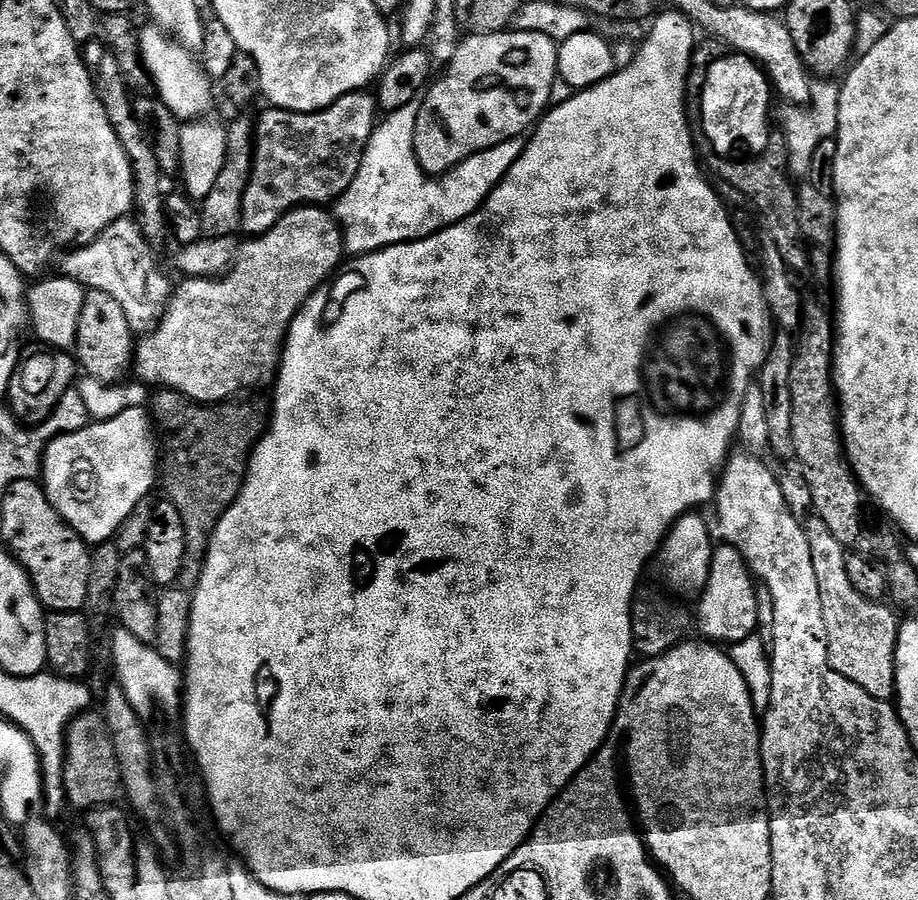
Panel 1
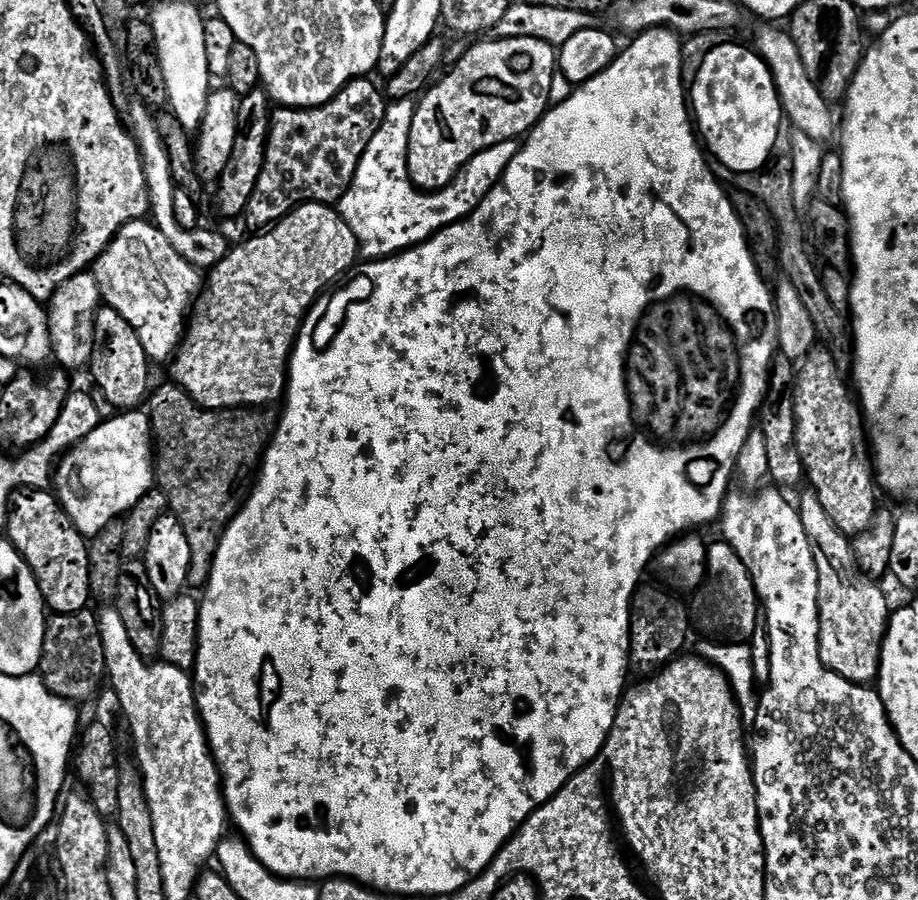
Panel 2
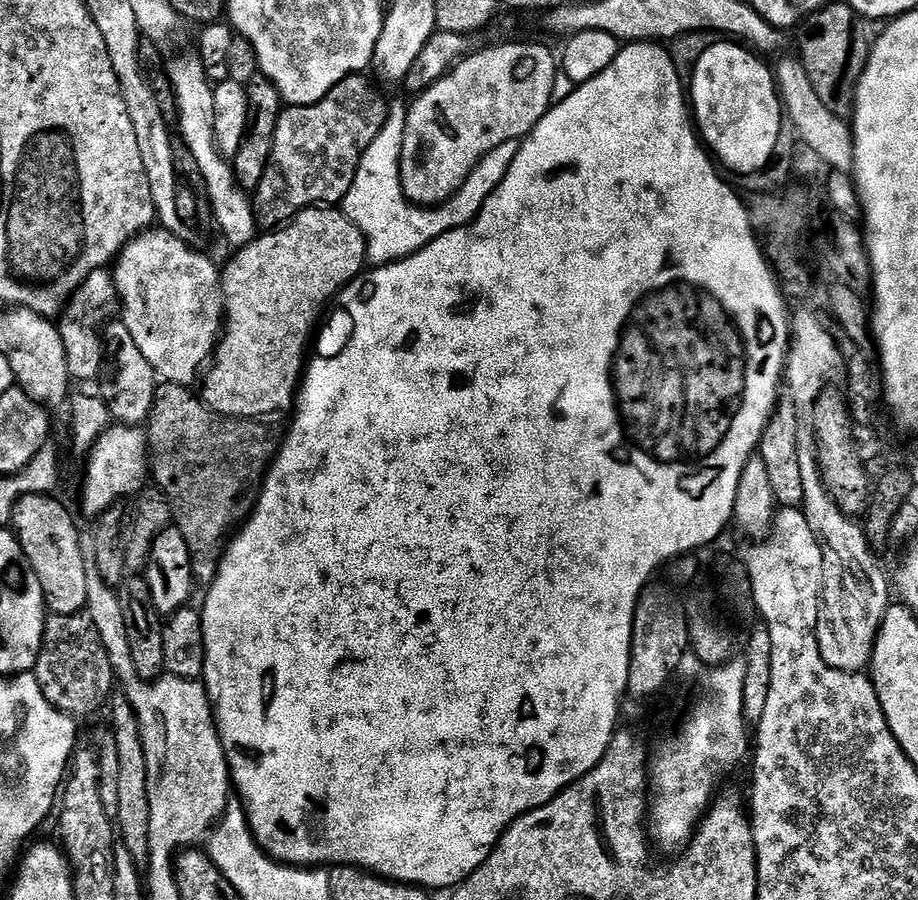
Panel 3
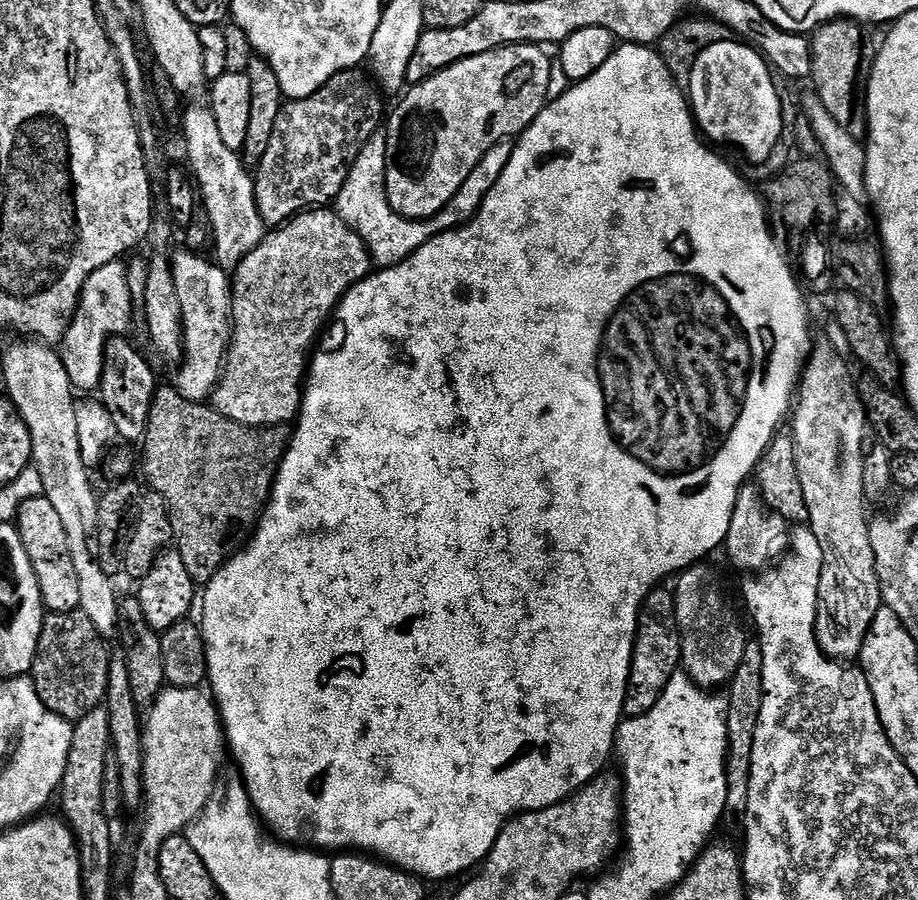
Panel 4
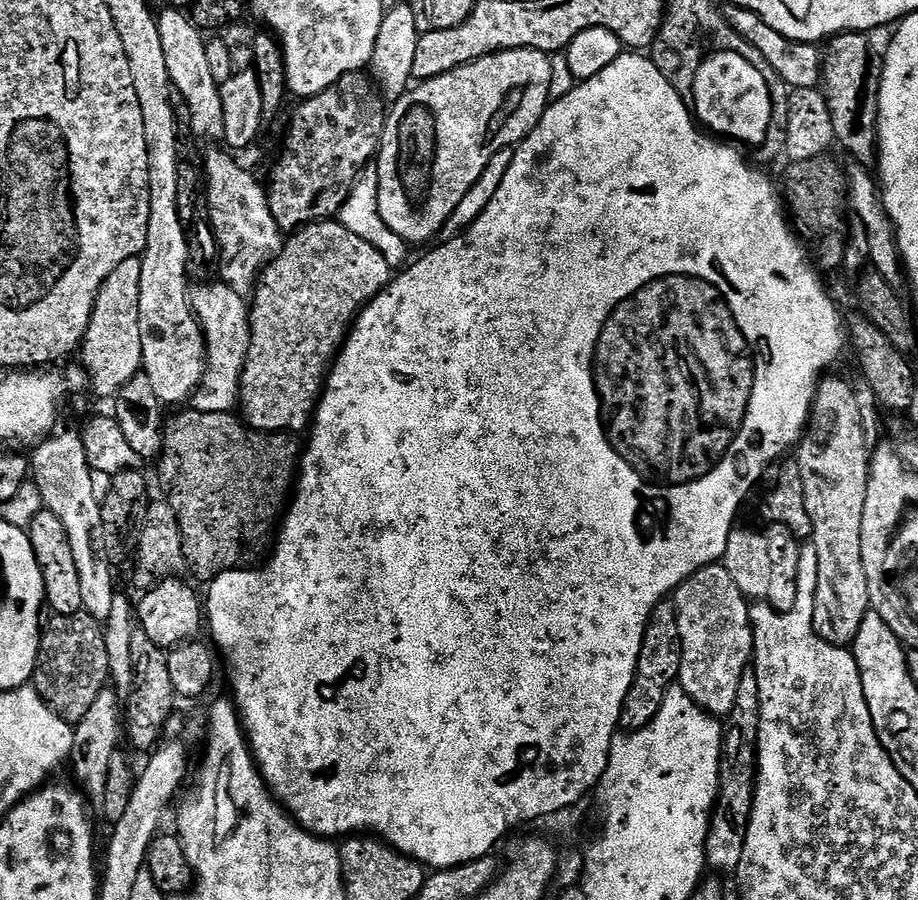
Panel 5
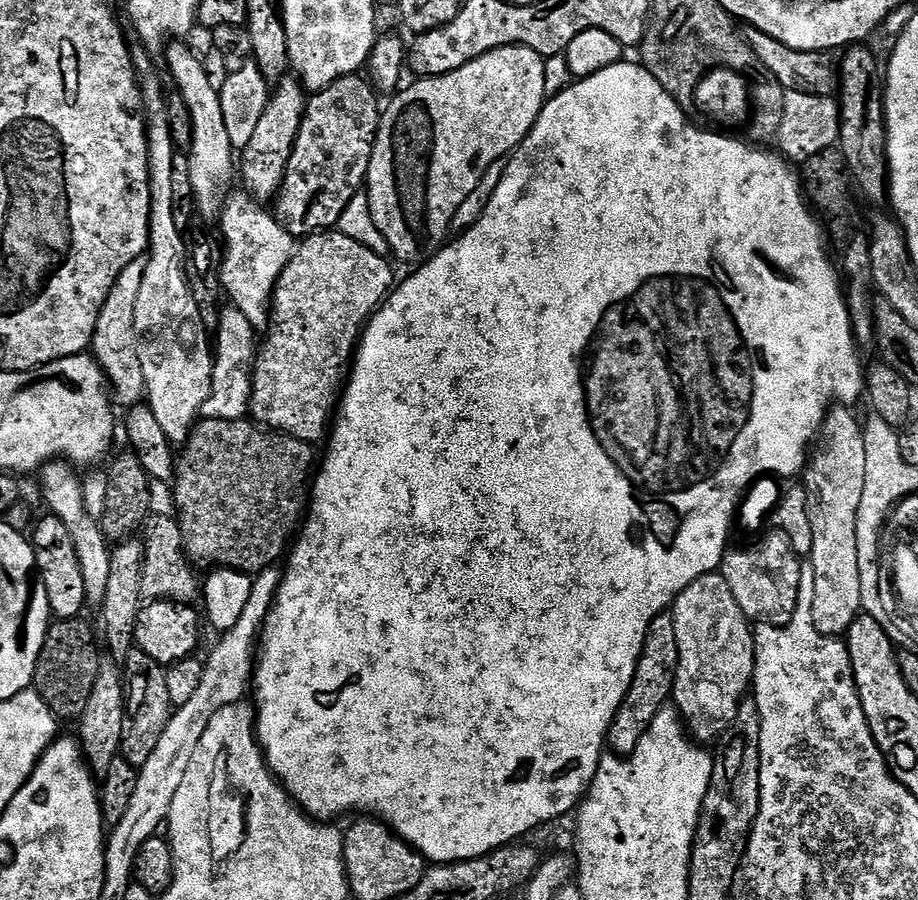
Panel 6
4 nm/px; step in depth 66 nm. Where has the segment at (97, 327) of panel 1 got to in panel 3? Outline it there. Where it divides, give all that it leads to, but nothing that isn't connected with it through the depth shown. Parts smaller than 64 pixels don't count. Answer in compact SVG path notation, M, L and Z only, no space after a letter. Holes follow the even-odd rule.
M109 322L102 329L104 367L98 377L98 395L108 407L111 419L120 426L147 425L148 415L154 406L158 377L146 362L142 350L134 343L130 330L122 322Z

